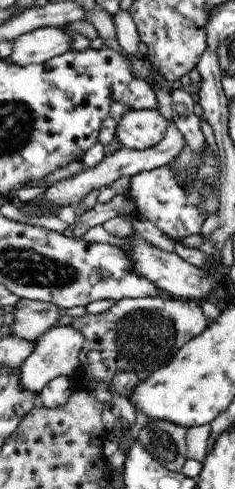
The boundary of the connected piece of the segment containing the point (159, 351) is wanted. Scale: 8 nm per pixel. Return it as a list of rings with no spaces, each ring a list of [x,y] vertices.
[[[156,297],[124,298],[115,302],[108,310],[98,314],[84,314],[74,318],[68,326],[82,333],[82,347],[78,353],[78,367],[69,379],[72,393],[87,392],[90,394],[94,382],[104,382],[109,388],[118,373],[138,373],[144,371],[152,374],[176,355],[176,352],[193,337],[202,333],[209,322],[202,314],[201,304],[192,300],[166,299]]]

